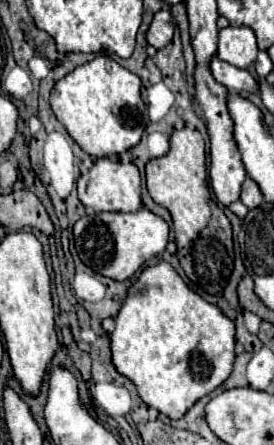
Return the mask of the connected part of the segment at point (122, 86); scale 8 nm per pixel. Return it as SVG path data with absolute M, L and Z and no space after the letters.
M97 55L93 61L75 67L69 75L59 79L51 91L51 109L57 121L67 129L67 133L75 139L75 143L89 153L91 157L109 157L125 153L127 149L135 147L141 141L145 127L149 125L147 105L141 99L141 79L131 71L123 69L115 59L109 55Z

